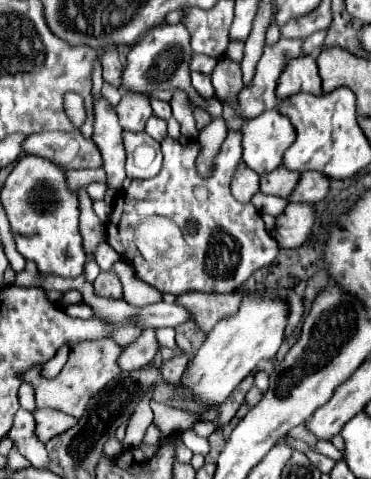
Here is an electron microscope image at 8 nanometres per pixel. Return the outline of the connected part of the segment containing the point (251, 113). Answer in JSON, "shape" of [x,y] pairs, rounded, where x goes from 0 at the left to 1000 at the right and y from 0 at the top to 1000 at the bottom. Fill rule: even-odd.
{"shape":[[[752,81],[736,98],[714,98],[704,123],[693,127],[693,152],[682,157],[682,177],[655,177],[639,194],[633,240],[660,248],[682,248],[720,228],[747,223],[747,165],[763,148],[774,123],[811,115],[811,81]]]}

